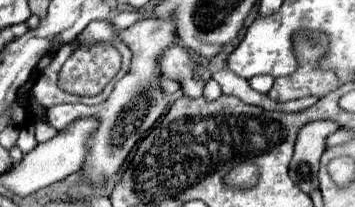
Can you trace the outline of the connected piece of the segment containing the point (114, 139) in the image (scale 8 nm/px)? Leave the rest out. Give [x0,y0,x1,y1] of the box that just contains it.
[46,19,178,185]

